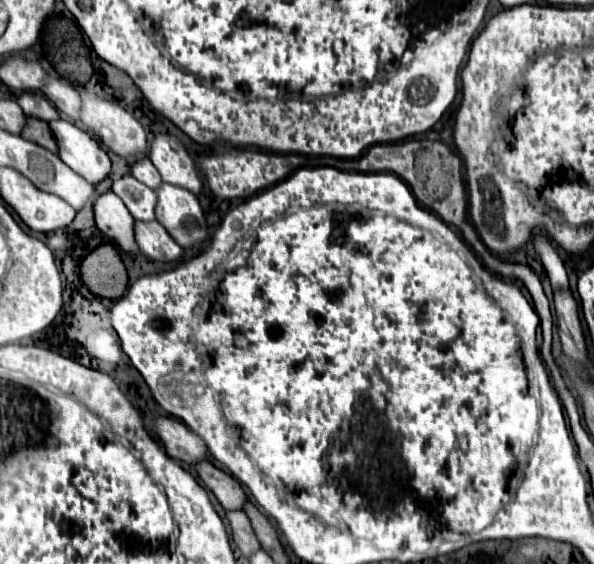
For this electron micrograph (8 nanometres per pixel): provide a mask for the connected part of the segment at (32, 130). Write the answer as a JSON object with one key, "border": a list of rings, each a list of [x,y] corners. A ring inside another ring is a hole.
{"border":[[[27,117],[27,123],[25,123],[21,135],[23,135],[25,139],[35,141],[35,143],[39,143],[39,145],[43,145],[43,147],[47,147],[47,149],[51,149],[51,151],[57,153],[57,145],[55,145],[55,139],[53,139],[53,135],[51,135],[51,129],[49,129],[49,125],[43,123],[41,119],[31,119],[31,117]]]}

